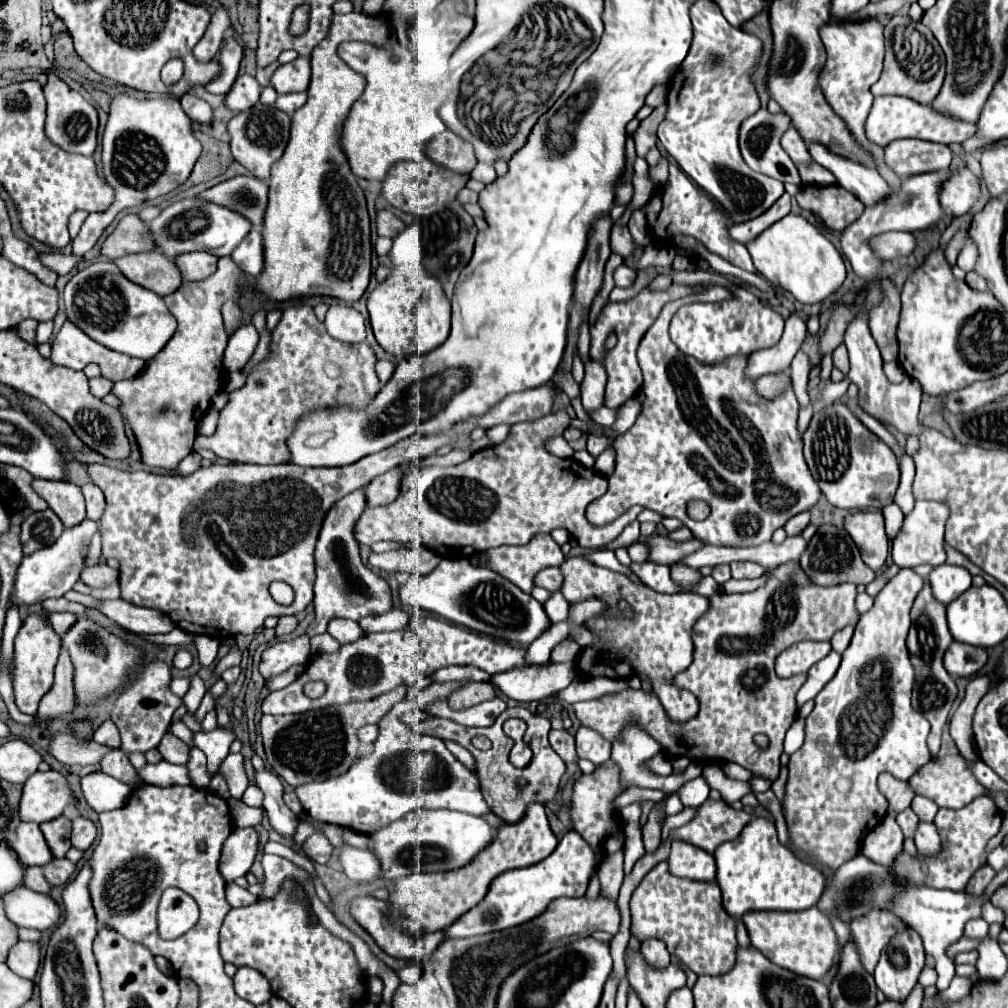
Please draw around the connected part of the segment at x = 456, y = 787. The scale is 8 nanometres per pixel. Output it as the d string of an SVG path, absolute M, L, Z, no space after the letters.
M396 706L378 722L380 734L374 750L356 760L342 776L302 784L294 792L308 816L350 828L360 834L372 834L378 828L392 824L412 810L458 810L474 816L490 812L482 792L480 780L464 764L460 764L442 740L414 734L404 722L398 722Z

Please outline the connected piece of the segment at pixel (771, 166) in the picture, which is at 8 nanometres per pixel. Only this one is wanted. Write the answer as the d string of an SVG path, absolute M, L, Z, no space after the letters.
M758 110L754 116L746 118L740 126L740 152L742 152L744 162L752 170L766 174L770 178L776 178L780 182L792 182L792 184L800 186L802 180L800 180L798 168L794 166L790 156L780 146L780 136L786 132L788 124L790 124L790 118L786 114L776 116L776 114L770 114L768 110Z

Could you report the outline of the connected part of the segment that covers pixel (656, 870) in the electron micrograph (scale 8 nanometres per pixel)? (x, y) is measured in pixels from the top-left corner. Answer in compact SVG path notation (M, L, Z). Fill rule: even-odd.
M668 864L654 866L630 900L632 934L640 940L660 938L666 942L668 952L676 954L692 972L724 974L736 960L736 920L722 908L722 896L716 882L694 882L676 878L668 872Z

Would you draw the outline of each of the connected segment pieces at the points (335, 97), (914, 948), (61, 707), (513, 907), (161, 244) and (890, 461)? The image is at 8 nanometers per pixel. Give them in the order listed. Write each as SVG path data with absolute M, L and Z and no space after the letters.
M364 12L336 14L328 36L312 50L308 100L292 114L286 152L274 164L268 180L270 202L262 228L266 266L256 280L256 288L266 300L282 302L322 294L352 304L368 286L372 246L366 196L346 162L342 142L338 142L346 116L364 92L366 80L338 56L336 48L348 40L386 46L392 38L392 30L376 30L376 24L380 24L380 20Z
M912 928L896 934L876 964L876 986L886 994L888 1000L904 1002L918 982L924 958L926 954L922 940Z
M62 648L60 658L56 664L56 676L52 688L42 696L38 706L40 720L56 720L68 718L74 710L74 696L72 696L72 662L68 652Z
M568 832L556 850L542 862L530 866L530 868L520 868L512 872L504 872L498 876L486 894L486 898L466 912L460 920L456 920L448 930L448 938L466 938L466 936L478 936L478 934L488 934L504 928L512 928L518 924L524 924L536 916L540 916L546 906L560 896L574 896L580 898L588 890L588 880L596 872L598 862L596 862L596 852L586 844L586 840L578 832Z
M196 198L178 200L174 204L166 206L160 212L160 216L156 216L146 226L150 228L150 232L154 236L154 248L172 260L184 252L194 252L194 250L206 250L216 256L230 256L232 250L242 242L242 238L252 228L252 224L238 212L232 212L218 204L202 202Z
M832 404L812 416L804 434L804 456L822 494L836 508L884 508L898 490L900 470L894 452L842 404Z

